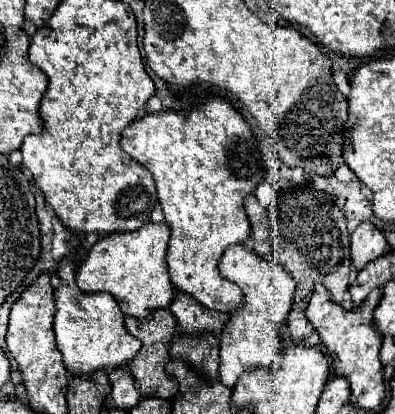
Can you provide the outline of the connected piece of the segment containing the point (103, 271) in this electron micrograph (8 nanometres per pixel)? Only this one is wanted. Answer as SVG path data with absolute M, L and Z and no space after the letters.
M147 222L143 228L135 232L117 232L99 238L89 250L87 260L75 272L77 286L87 294L95 292L115 294L119 308L125 316L151 318L153 310L169 308L169 302L173 302L175 294L165 260L167 242L169 242L169 228L165 222L161 224Z

